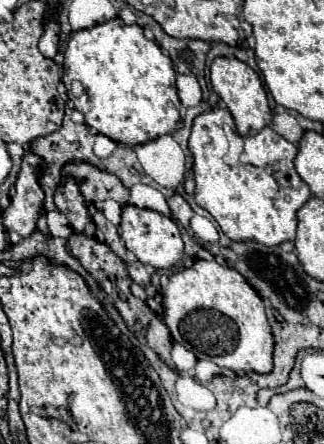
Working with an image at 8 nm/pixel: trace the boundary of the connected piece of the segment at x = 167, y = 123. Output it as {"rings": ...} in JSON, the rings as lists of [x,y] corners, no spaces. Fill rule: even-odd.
{"rings":[[[117,17],[91,29],[75,31],[67,41],[63,57],[63,83],[67,89],[70,87],[72,104],[85,115],[85,123],[93,131],[129,147],[143,145],[145,141],[153,141],[175,131],[177,121],[181,119],[181,101],[177,97],[173,63],[167,55],[163,55],[161,47],[155,41],[149,41],[143,35],[143,29],[139,25],[125,25]]]}

